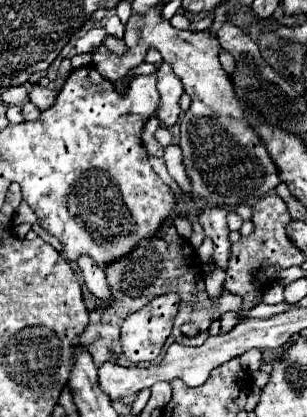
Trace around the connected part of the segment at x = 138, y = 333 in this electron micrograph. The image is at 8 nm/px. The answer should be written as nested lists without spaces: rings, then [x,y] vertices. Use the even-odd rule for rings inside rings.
[[[167,293],[165,297],[153,299],[147,307],[125,319],[121,327],[121,345],[129,361],[153,361],[159,355],[165,339],[171,333],[177,307],[179,297]]]

